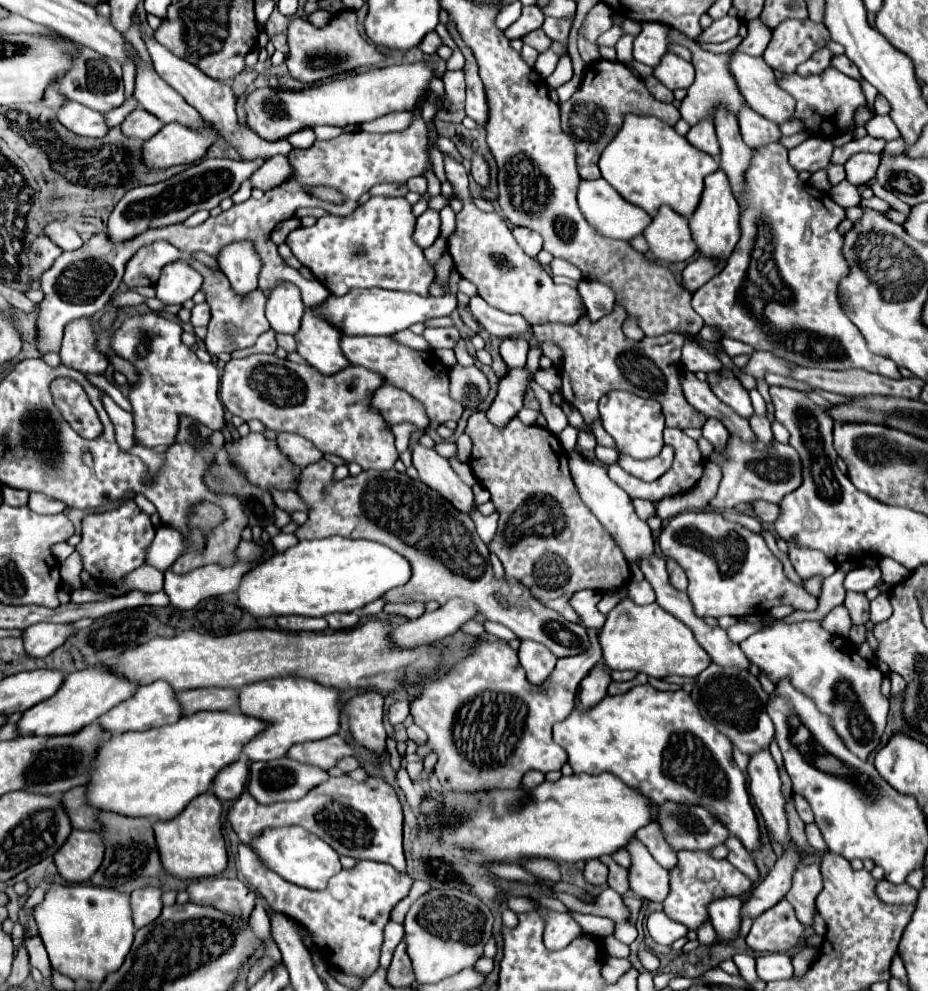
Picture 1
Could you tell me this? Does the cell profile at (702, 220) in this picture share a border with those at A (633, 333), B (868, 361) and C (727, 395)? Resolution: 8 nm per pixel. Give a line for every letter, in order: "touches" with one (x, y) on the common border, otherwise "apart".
A: apart
B: touches (740, 231)
C: apart

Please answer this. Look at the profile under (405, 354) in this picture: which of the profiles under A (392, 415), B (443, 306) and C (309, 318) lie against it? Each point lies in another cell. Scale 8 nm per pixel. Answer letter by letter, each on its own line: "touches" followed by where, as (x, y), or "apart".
A: touches (412, 397)
B: touches (366, 335)
C: touches (343, 351)

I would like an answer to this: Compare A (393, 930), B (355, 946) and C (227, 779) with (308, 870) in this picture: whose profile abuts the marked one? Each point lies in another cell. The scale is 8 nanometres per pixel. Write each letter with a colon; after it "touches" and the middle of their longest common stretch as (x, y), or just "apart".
A: apart
B: touches (288, 880)
C: apart

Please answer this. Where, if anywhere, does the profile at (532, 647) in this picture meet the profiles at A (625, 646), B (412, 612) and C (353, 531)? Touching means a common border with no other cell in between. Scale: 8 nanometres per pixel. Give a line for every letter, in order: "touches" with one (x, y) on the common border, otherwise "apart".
A: apart
B: apart
C: touches (542, 644)

